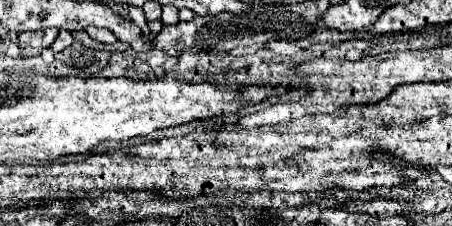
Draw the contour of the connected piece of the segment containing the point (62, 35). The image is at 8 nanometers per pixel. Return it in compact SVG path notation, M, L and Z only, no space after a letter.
M59 30L59 36L57 36L55 42L51 44L51 50L53 50L53 52L61 52L61 50L67 48L71 42L73 42L73 36L71 36L67 30Z

